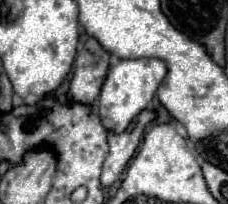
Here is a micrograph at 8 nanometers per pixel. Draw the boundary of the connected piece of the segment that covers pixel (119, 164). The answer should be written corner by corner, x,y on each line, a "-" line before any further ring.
143,110
123,132
109,132
109,156
103,164
103,174
101,174
101,184
111,186
115,180
119,180
121,172
133,158
137,146
141,144
145,126
153,122
157,116
155,110

